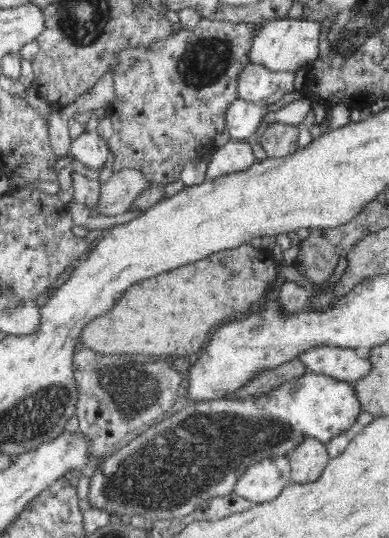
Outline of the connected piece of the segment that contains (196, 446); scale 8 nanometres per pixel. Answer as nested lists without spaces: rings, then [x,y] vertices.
[[[306,372],[302,376],[296,377],[291,381],[280,383],[276,388],[272,389],[265,395],[258,395],[257,397],[249,396],[245,399],[242,399],[242,397],[239,399],[228,397],[218,400],[209,400],[208,402],[195,401],[194,406],[186,406],[186,408],[182,408],[180,412],[172,414],[172,416],[166,418],[166,420],[158,419],[154,422],[154,426],[150,426],[146,432],[142,432],[140,436],[132,436],[130,439],[126,440],[118,450],[97,463],[90,471],[91,481],[88,493],[90,506],[92,508],[106,510],[113,517],[124,514],[130,516],[142,515],[144,517],[149,517],[154,521],[163,520],[162,512],[166,512],[164,516],[168,518],[168,510],[178,510],[179,506],[183,506],[186,512],[190,512],[192,508],[195,509],[196,506],[200,505],[200,502],[205,502],[208,498],[229,495],[230,492],[234,490],[234,484],[238,482],[238,478],[244,474],[245,469],[251,464],[256,464],[257,462],[260,462],[260,460],[276,455],[286,455],[291,450],[294,450],[299,444],[302,444],[304,439],[308,437],[314,437],[318,439],[318,441],[327,445],[331,441],[331,438],[334,438],[337,434],[346,432],[354,423],[356,423],[356,418],[358,418],[358,413],[360,411],[361,407],[359,406],[357,396],[355,396],[353,384],[336,380],[335,378],[324,374],[310,372]]]

